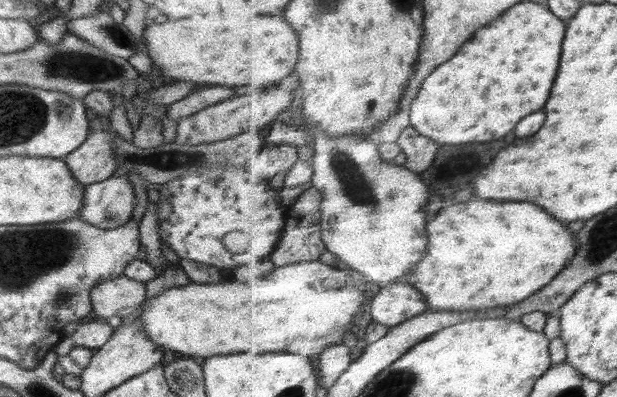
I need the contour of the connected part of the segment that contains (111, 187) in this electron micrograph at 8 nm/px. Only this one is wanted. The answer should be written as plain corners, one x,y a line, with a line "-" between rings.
114,175
107,180
97,181
88,184
83,191
83,205
77,218
83,220
85,224
91,224
93,228
102,227
103,229
119,228
132,219
132,212
135,207
134,184
131,176
125,175
115,177

